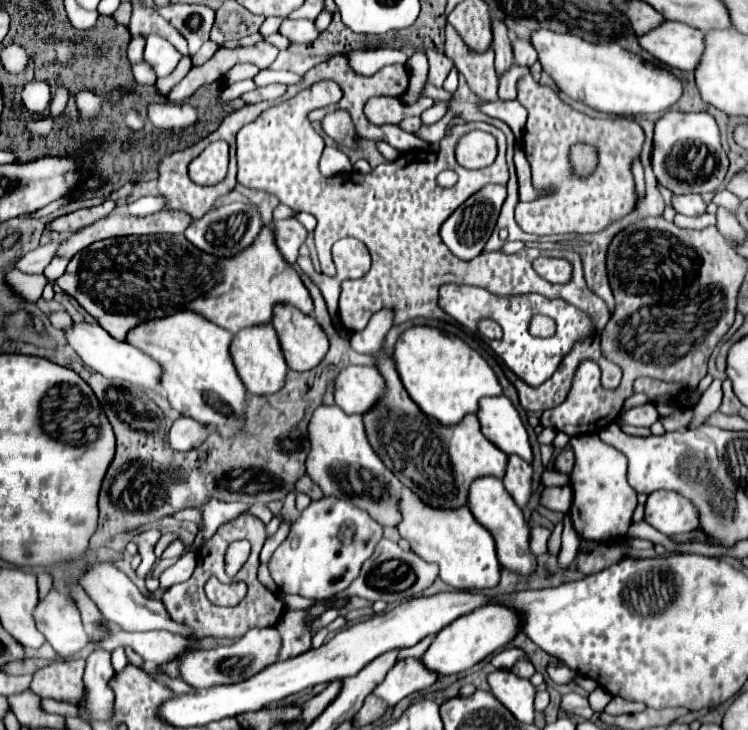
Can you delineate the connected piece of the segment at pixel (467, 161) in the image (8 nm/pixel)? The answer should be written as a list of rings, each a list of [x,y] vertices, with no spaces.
[[[480,130],[468,132],[458,140],[456,162],[464,168],[480,168]]]

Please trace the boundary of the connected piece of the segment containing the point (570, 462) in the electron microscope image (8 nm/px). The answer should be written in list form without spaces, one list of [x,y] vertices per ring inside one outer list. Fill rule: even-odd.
[[[572,450],[560,452],[558,458],[556,458],[556,470],[570,474],[572,472],[572,466],[574,466],[574,454],[572,454]]]

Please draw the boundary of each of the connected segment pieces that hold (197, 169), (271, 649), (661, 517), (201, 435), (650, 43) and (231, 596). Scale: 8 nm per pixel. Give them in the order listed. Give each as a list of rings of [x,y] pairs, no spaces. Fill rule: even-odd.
[[[222,140],[212,142],[190,162],[190,178],[196,184],[212,186],[224,180],[228,172],[228,144]]]
[[[274,626],[272,628],[252,628],[232,646],[218,646],[218,648],[210,648],[210,650],[184,648],[174,656],[174,662],[178,662],[178,676],[192,688],[206,688],[212,684],[230,684],[230,682],[246,680],[252,674],[256,674],[258,670],[262,670],[264,666],[270,666],[270,662],[276,662],[280,644],[282,644],[282,640]]]
[[[656,490],[648,496],[644,520],[666,536],[692,532],[700,526],[698,508],[678,492]]]
[[[184,416],[174,420],[174,424],[168,432],[170,446],[176,452],[188,452],[188,450],[198,448],[206,436],[208,436],[208,430],[202,424],[194,422],[190,418],[184,418]]]
[[[664,22],[660,30],[640,36],[640,46],[670,68],[696,70],[704,54],[704,34],[682,22]]]
[[[210,576],[210,580],[206,582],[206,596],[210,598],[212,604],[218,604],[218,606],[236,606],[246,596],[246,582],[234,580],[234,582],[224,584],[216,576]]]

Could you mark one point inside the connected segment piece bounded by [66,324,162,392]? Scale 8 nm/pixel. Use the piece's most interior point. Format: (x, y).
(113, 359)

